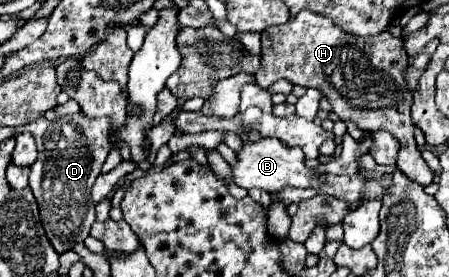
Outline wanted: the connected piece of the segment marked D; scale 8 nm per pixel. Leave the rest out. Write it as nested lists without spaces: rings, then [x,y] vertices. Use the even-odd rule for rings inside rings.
[[[79,111],[57,117],[53,121],[41,117],[35,123],[25,125],[23,131],[31,131],[35,135],[39,149],[39,159],[31,167],[29,187],[37,199],[41,221],[53,249],[57,253],[65,253],[73,243],[85,241],[91,225],[95,223],[95,205],[89,199],[89,191],[113,147],[109,139],[111,119],[93,119]],[[65,139],[69,147],[65,147]]]

